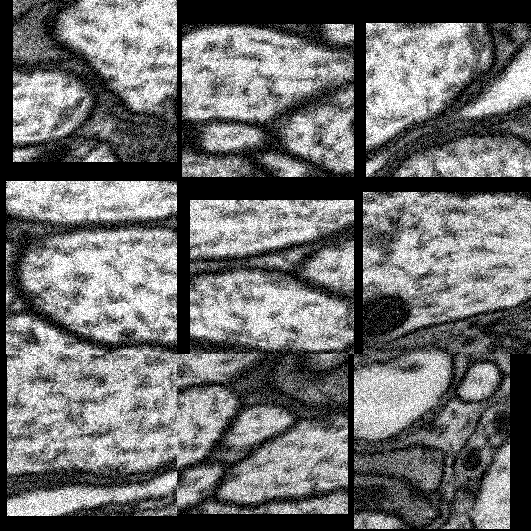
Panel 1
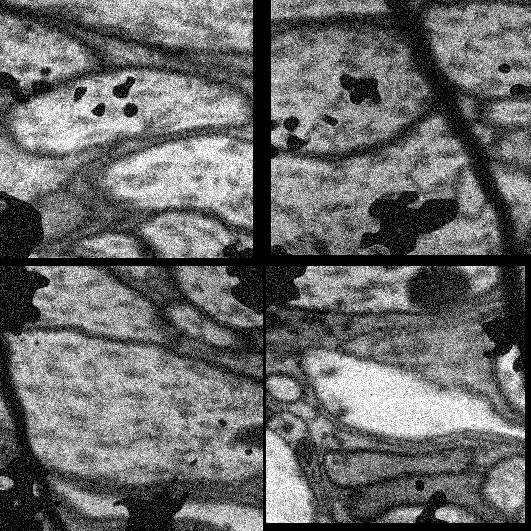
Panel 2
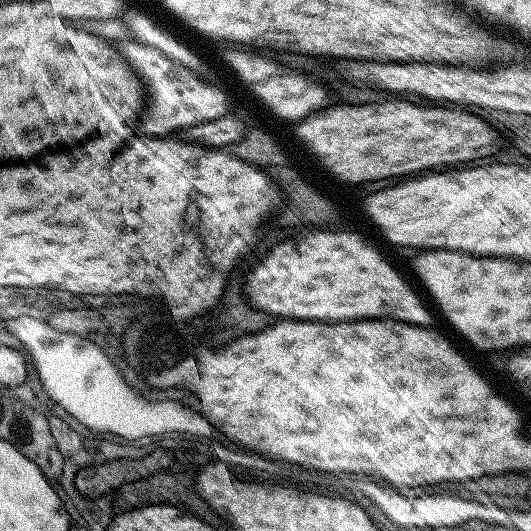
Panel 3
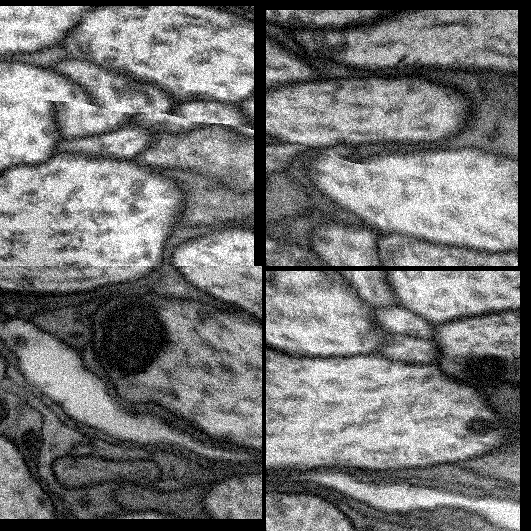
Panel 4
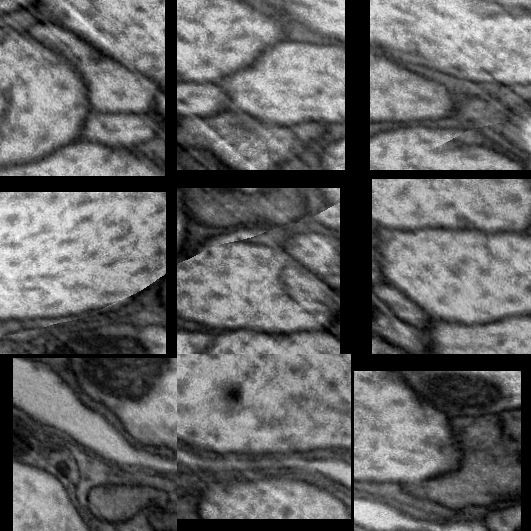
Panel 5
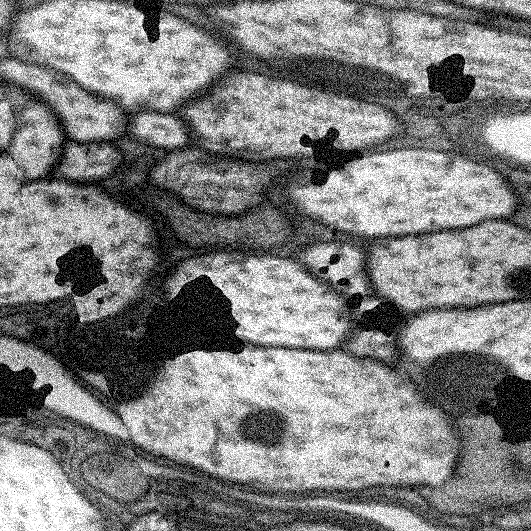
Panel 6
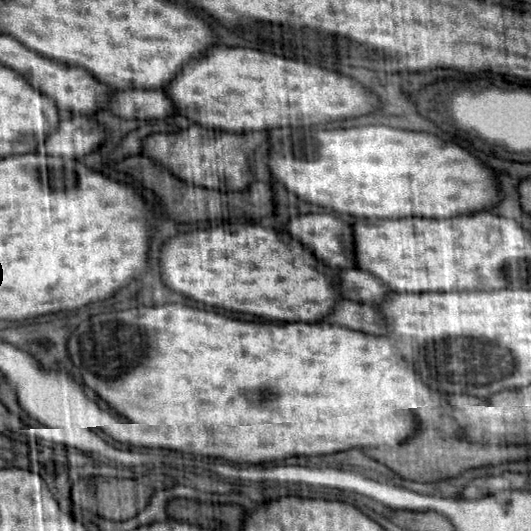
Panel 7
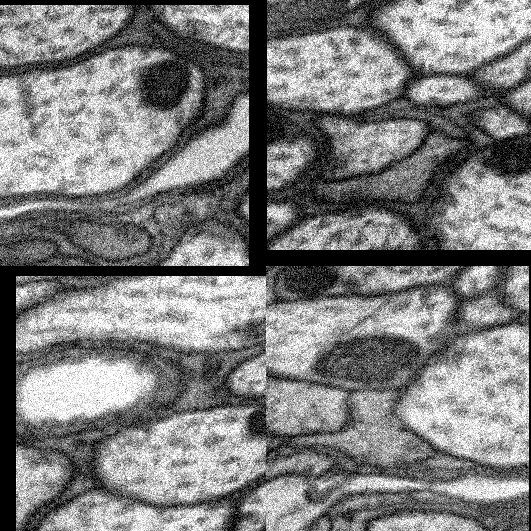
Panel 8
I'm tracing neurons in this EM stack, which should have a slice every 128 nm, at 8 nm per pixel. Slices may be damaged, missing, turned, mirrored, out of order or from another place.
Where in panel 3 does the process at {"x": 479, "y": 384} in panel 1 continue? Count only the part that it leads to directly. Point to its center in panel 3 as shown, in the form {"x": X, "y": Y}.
{"x": 4, "y": 366}

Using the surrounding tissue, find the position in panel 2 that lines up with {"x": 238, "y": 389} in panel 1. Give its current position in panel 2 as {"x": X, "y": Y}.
{"x": 165, "y": 214}

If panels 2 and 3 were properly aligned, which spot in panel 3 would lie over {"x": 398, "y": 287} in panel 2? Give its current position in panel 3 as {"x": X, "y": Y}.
{"x": 127, "y": 276}

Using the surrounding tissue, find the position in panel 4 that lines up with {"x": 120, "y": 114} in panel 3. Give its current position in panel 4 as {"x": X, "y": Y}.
{"x": 59, "y": 127}

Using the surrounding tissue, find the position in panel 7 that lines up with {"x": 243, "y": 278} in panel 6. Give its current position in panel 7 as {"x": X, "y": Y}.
{"x": 261, "y": 255}

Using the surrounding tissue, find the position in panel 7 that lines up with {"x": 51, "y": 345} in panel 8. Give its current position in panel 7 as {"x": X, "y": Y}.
{"x": 517, "y": 74}

